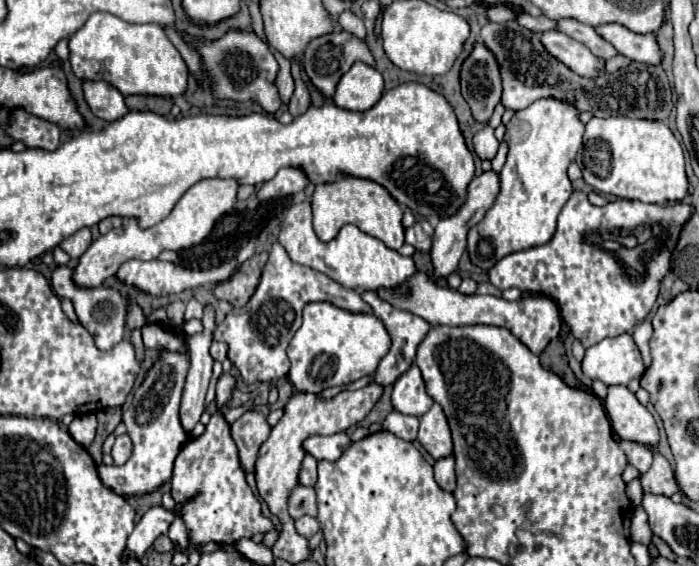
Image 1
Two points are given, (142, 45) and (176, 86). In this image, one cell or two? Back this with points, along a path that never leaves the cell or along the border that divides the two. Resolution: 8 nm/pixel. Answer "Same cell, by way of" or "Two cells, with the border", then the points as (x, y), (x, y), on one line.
Same cell, by way of (157, 49), (172, 78)

